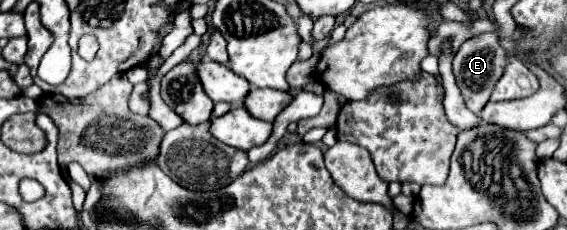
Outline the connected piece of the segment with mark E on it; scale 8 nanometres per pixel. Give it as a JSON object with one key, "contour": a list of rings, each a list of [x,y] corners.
{"contour":[[[490,32],[490,34],[480,34],[476,38],[470,38],[466,40],[456,56],[454,56],[454,76],[456,76],[456,82],[462,90],[462,96],[466,100],[466,106],[478,114],[484,104],[488,104],[490,100],[490,94],[496,86],[496,82],[500,80],[502,72],[504,72],[504,66],[506,66],[506,52],[504,48],[498,44],[498,38],[496,38],[496,32]]]}

